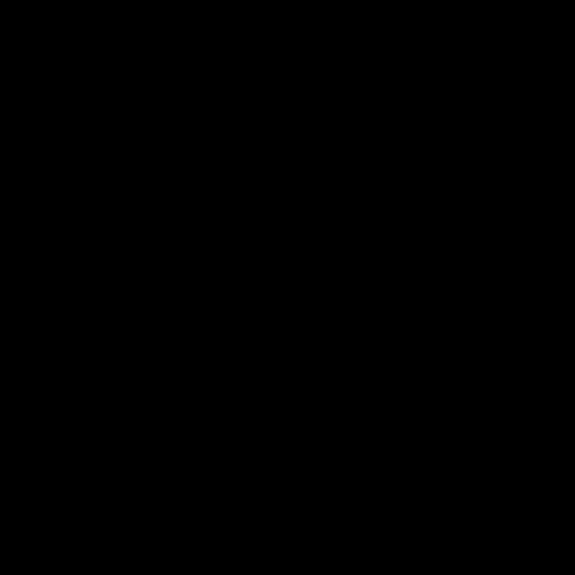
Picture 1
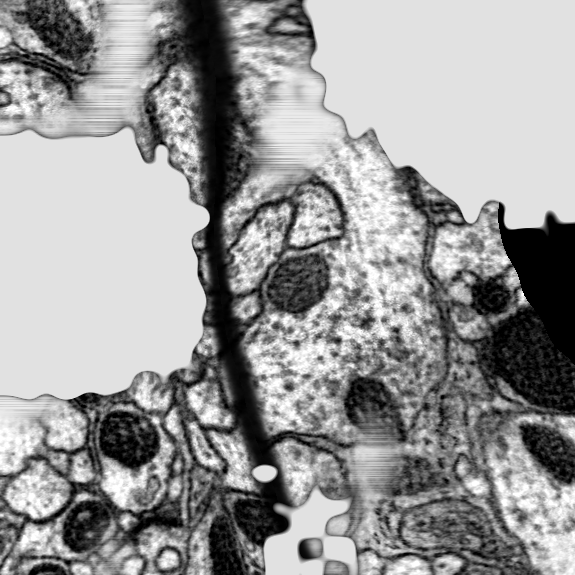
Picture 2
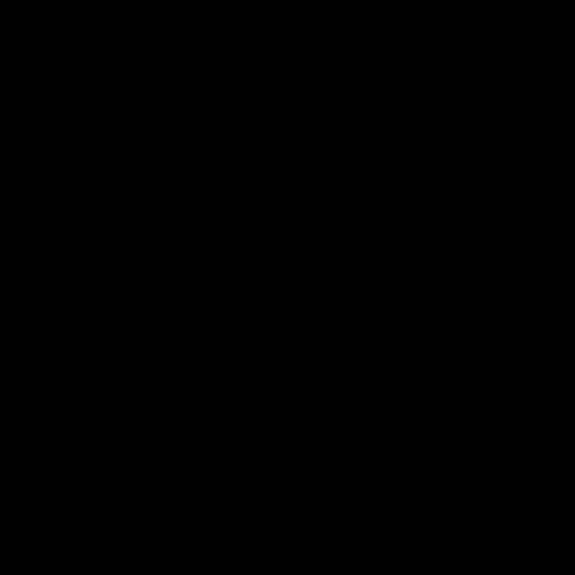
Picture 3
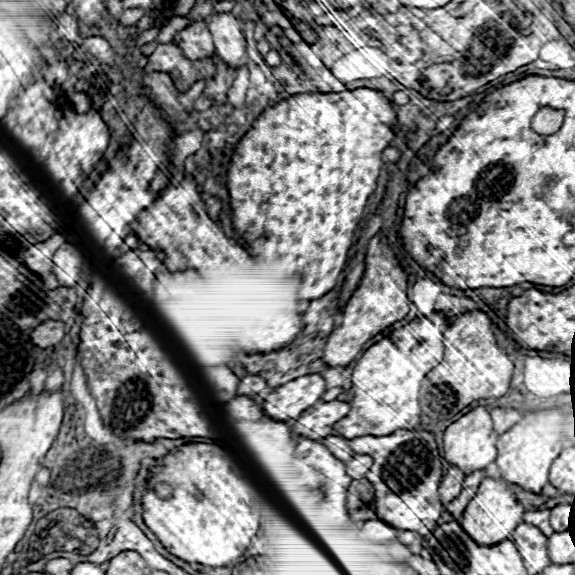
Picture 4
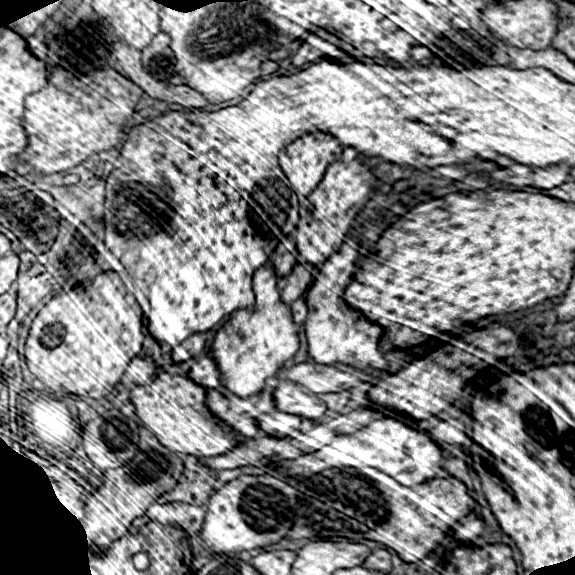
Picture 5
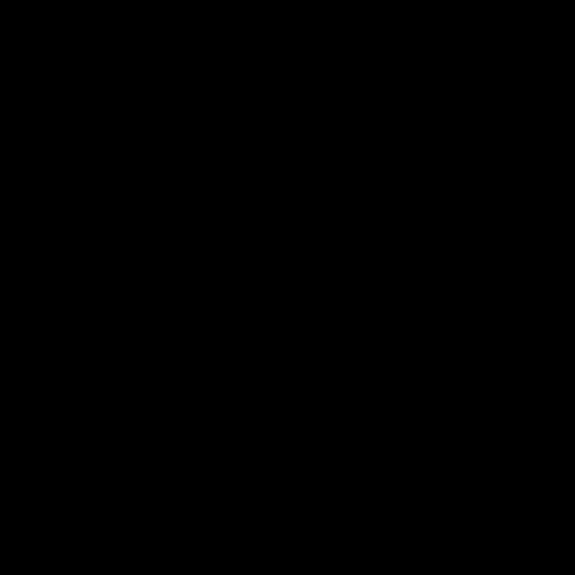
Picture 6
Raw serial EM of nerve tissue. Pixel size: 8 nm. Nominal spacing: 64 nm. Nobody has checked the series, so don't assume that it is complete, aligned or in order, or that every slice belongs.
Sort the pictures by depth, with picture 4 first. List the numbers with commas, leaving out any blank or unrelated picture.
4, 2, 5

